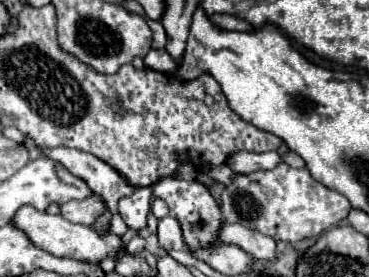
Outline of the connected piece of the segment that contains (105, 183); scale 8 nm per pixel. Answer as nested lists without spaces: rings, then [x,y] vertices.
[[[63,146],[61,148],[41,148],[41,150],[51,160],[63,164],[73,176],[79,176],[81,180],[85,180],[87,186],[91,186],[91,190],[105,200],[105,204],[113,212],[113,222],[111,222],[113,234],[121,236],[127,232],[127,224],[117,214],[117,202],[119,198],[133,194],[135,192],[133,186],[127,186],[127,182],[123,182],[123,178],[115,174],[111,166],[107,166],[105,162],[99,162],[99,158],[91,154],[83,154],[81,150],[71,150]]]

